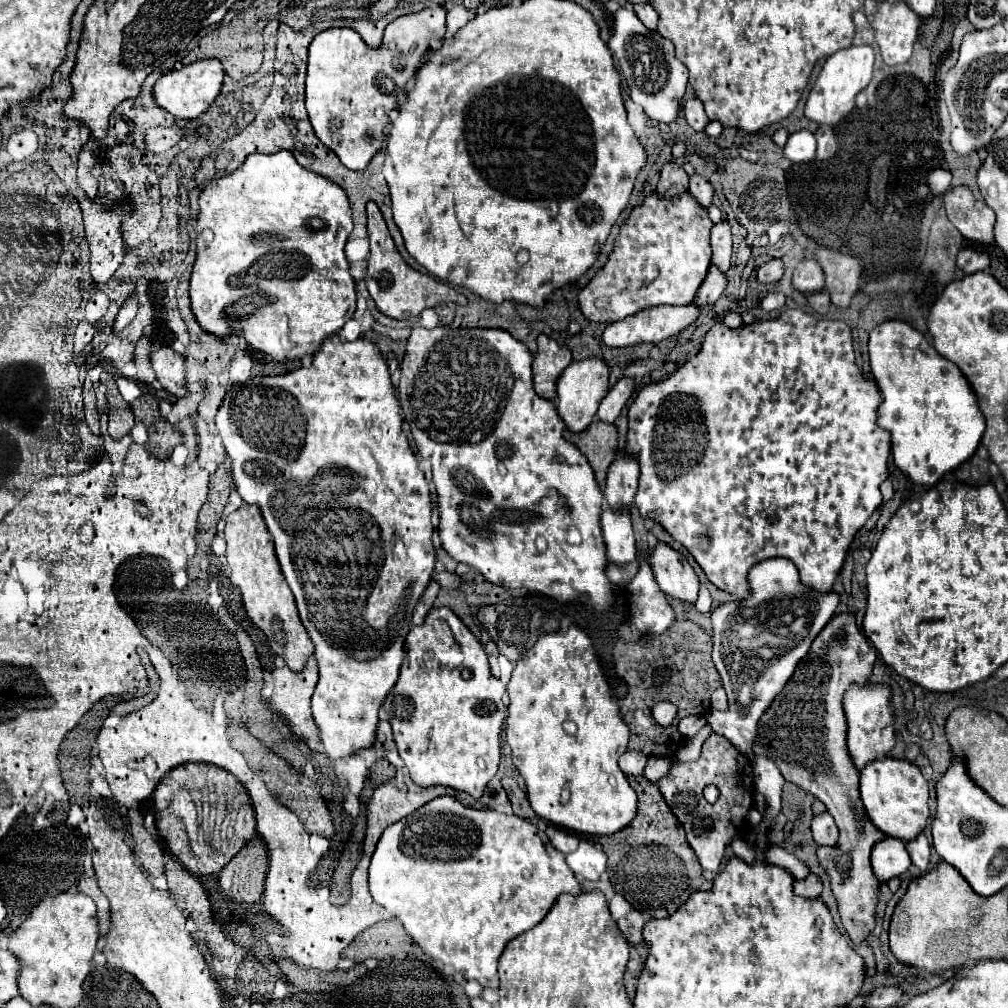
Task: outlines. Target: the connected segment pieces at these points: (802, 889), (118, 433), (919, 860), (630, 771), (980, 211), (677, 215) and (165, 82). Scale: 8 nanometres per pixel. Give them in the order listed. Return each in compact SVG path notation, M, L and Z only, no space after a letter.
M810 873L802 881L794 881L794 893L804 899L814 899L814 897L818 897L820 891L822 891L822 883L820 883L818 875L814 875L814 873Z
M110 387L108 389L108 417L110 417L110 425L108 425L108 433L110 437L124 437L130 433L130 429L134 427L134 415L128 407L128 403L124 403L124 399L120 397L120 393Z
M918 835L918 839L914 841L908 841L906 843L906 849L910 853L910 859L912 863L920 869L920 871L926 871L928 869L928 863L930 863L930 843L926 839L926 835Z
M626 751L620 759L618 759L618 765L620 769L626 773L626 775L642 775L644 767L646 767L646 761L648 757L638 753L638 751Z
M954 187L944 197L944 207L948 219L962 233L962 237L984 245L996 245L994 241L996 215L984 201L974 199L968 187Z
M656 191L646 195L644 203L636 205L628 215L628 219L622 223L606 265L592 277L592 281L584 289L580 289L578 305L584 317L590 323L614 323L654 305L694 303L696 291L702 285L712 261L712 249L710 249L712 225L714 223L710 221L708 211L688 191L672 199L662 199Z
M218 59L196 61L178 71L170 71L170 73L162 75L154 85L154 99L162 109L172 113L176 119L196 119L204 111L208 111L208 107L218 97L218 93L222 89L222 79L224 79L224 71L222 71L222 63L218 63Z

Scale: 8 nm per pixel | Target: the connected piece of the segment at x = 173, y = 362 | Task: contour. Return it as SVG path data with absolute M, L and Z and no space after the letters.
M160 347L150 355L150 363L154 367L156 379L160 385L170 393L186 393L186 379L184 379L184 357L172 349Z

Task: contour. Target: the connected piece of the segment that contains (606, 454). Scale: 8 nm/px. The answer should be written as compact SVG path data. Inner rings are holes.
M594 421L586 431L582 433L572 433L572 431L564 431L564 439L574 443L588 459L588 463L592 465L594 473L596 473L596 481L600 487L604 487L606 483L606 473L610 463L616 457L616 449L618 449L618 433L616 433L616 425L612 423L602 423L602 421Z

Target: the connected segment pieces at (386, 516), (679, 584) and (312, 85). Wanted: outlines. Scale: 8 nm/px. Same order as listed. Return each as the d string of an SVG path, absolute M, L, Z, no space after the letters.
M332 335L322 343L310 367L300 367L296 371L290 371L286 375L276 375L276 377L254 377L246 383L232 385L228 391L234 391L234 419L216 419L216 427L226 447L226 453L232 461L232 471L230 471L232 481L242 501L246 505L256 505L260 509L266 521L266 527L274 539L282 575L294 593L300 619L316 647L314 655L316 655L318 669L320 669L320 681L312 695L312 717L318 725L320 741L326 747L328 757L334 757L334 759L350 757L362 749L370 749L376 741L378 709L382 707L386 695L398 681L400 665L404 659L404 641L406 641L406 635L412 623L410 621L412 611L432 579L432 571L434 571L432 531L434 527L430 521L432 517L430 485L418 467L418 459L410 447L406 433L402 431L400 405L394 395L388 365L382 353L378 351L378 347L366 339L342 343L338 335Z
M658 543L656 549L652 551L650 565L660 589L666 595L672 595L688 603L696 603L700 583L694 569L690 567L682 553L664 543Z
M348 27L342 29L326 29L314 37L308 47L308 77L306 77L306 109L310 115L310 123L318 135L318 139L330 147L338 159L352 171L362 171L368 161L384 147L384 129L388 125L388 109L394 109L394 99L386 97L390 93L388 77L378 69L376 49L366 47L362 37Z

